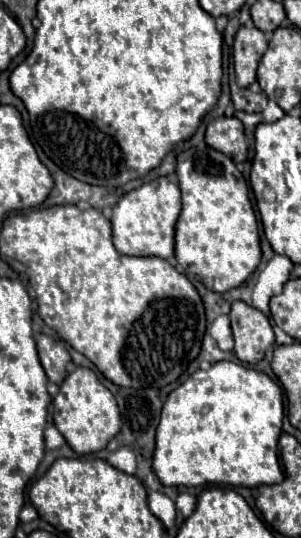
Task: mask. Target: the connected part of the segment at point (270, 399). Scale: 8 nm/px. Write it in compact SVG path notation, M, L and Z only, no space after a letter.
M234 362L196 370L172 390L156 428L152 470L164 486L262 486L284 480L278 462L284 404L280 386L264 372Z

